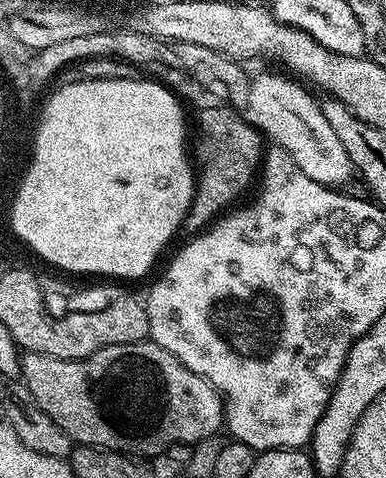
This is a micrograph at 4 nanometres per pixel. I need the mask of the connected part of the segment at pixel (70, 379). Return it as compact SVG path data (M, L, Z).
M150 340L130 342L129 344L113 344L84 358L50 358L44 354L24 353L19 359L19 373L23 385L29 388L33 400L37 400L41 412L45 412L45 416L49 416L49 420L53 420L53 424L57 424L57 428L61 428L61 432L65 432L71 438L72 443L81 446L98 446L100 450L115 450L118 454L134 456L139 460L152 460L151 458L157 457L158 454L159 457L166 455L169 447L178 442L194 444L203 442L207 438L214 438L225 426L223 396L219 393L219 389L209 380L197 376L197 372L185 368L185 364L181 364L181 360L177 360L177 356L173 356L173 352L165 352L165 348L161 348L157 343Z

